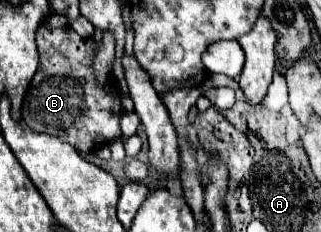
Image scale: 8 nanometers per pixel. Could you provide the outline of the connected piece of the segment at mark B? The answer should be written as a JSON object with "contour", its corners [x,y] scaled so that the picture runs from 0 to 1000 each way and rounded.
{"contour":[[[140,125],[115,134],[121,297],[84,384],[65,504],[115,573],[178,582],[202,616],[227,625],[252,659],[290,651],[290,634],[333,625],[358,591],[377,591],[371,513],[383,496],[371,401],[340,358],[346,332],[346,237],[358,220],[346,151],[321,151],[321,185],[302,211],[296,272],[283,280],[283,220],[296,211],[290,168],[252,168],[234,134]]]}

